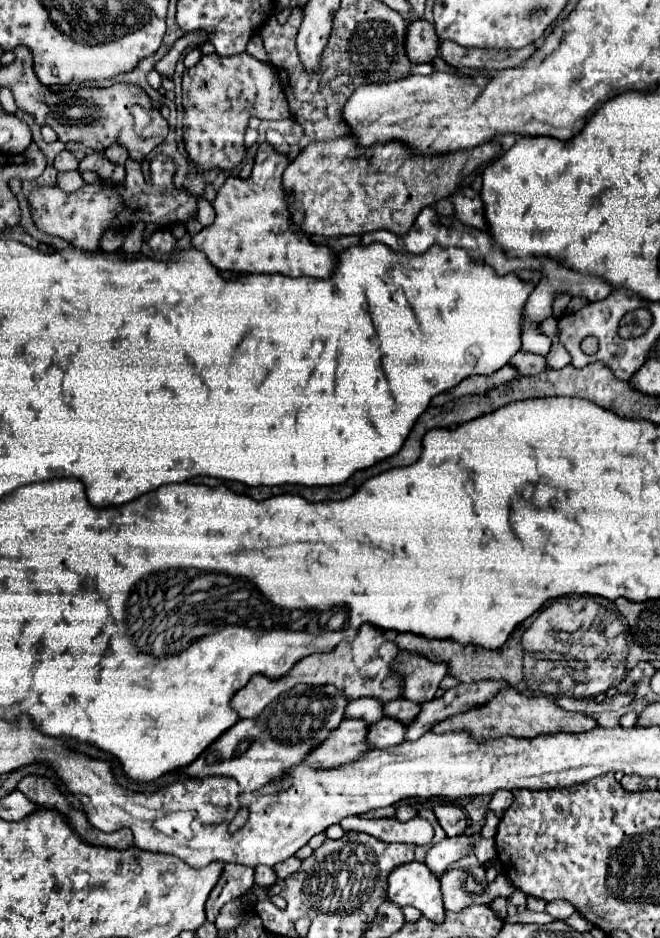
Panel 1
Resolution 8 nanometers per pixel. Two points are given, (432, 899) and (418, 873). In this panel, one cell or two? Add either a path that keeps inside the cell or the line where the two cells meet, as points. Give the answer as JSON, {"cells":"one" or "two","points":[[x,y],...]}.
{"cells":"one","points":[[422,883]]}

